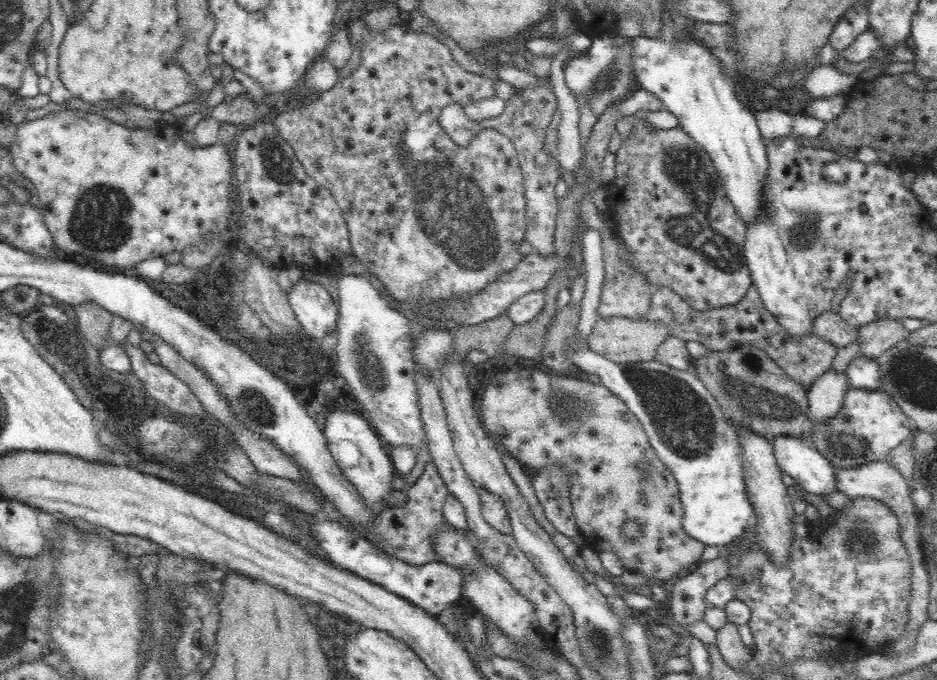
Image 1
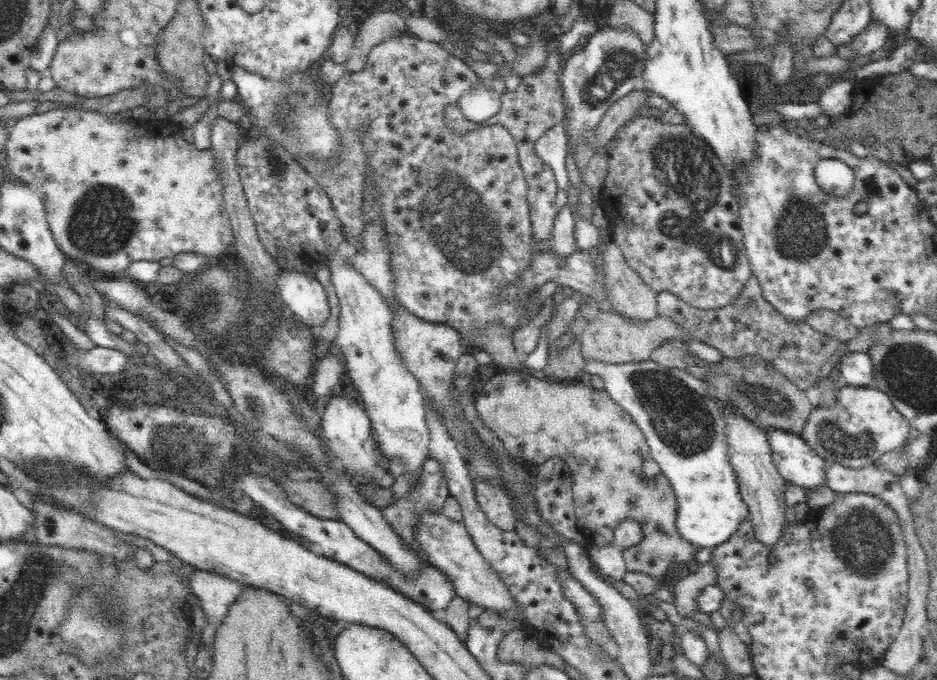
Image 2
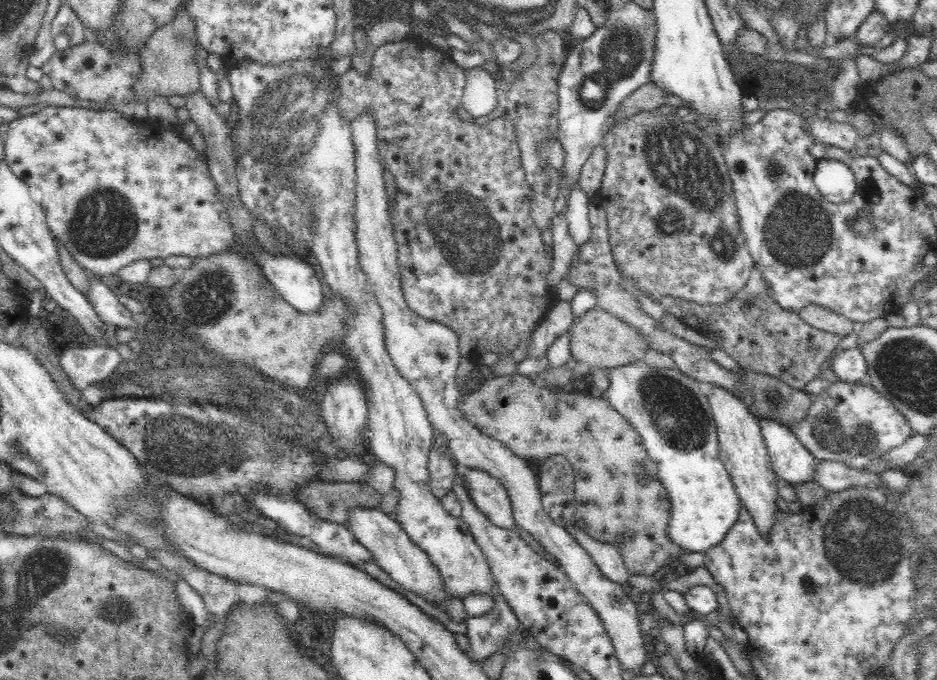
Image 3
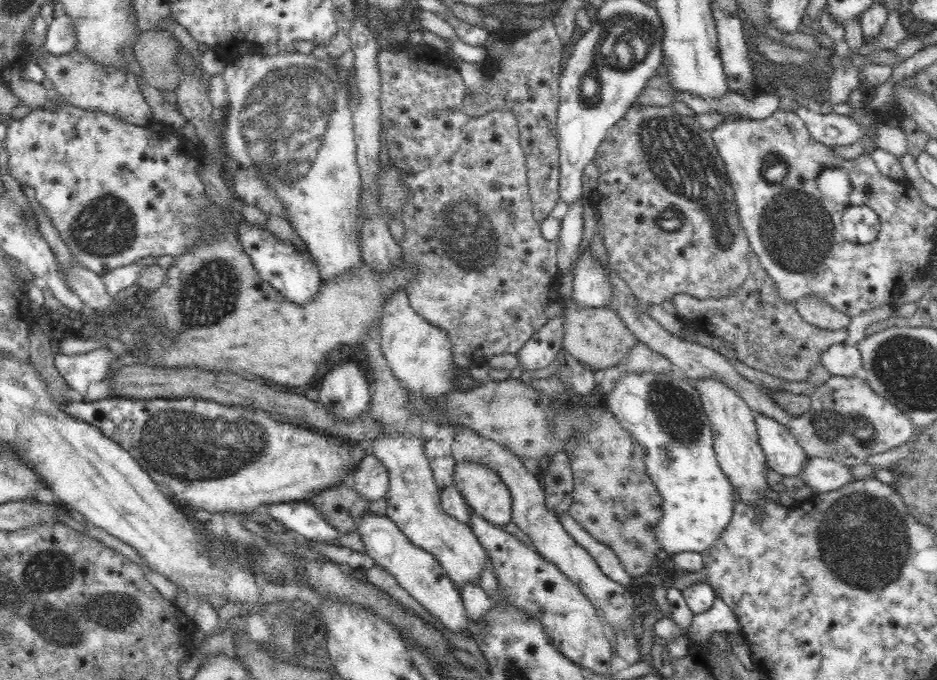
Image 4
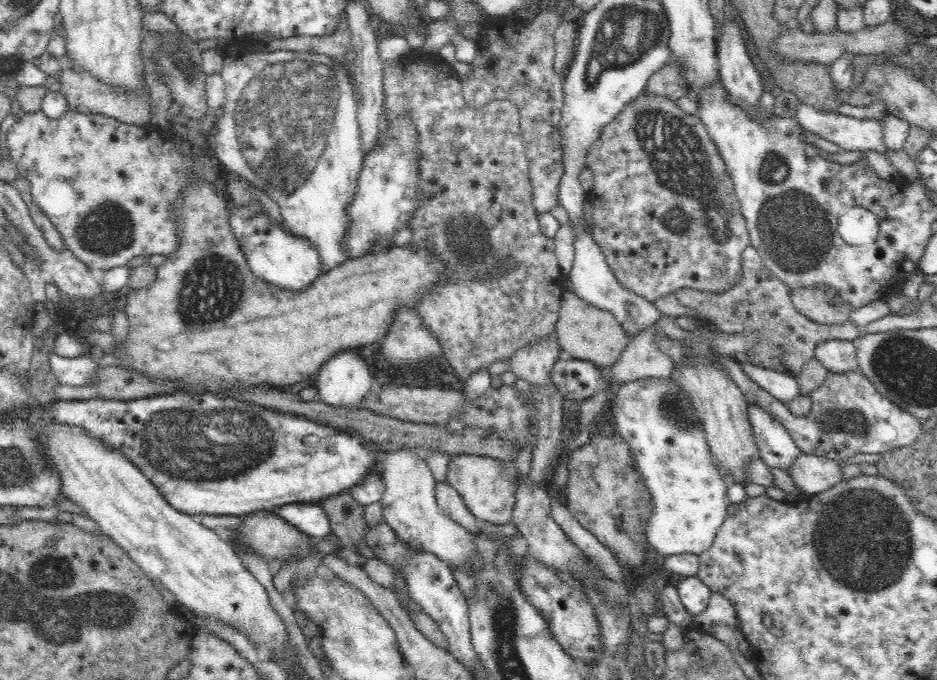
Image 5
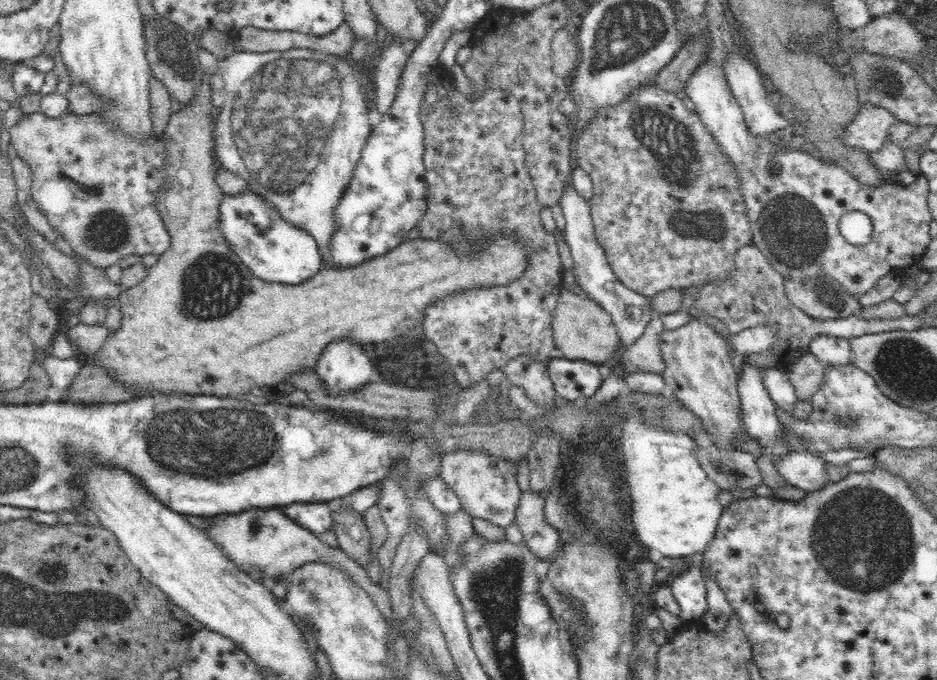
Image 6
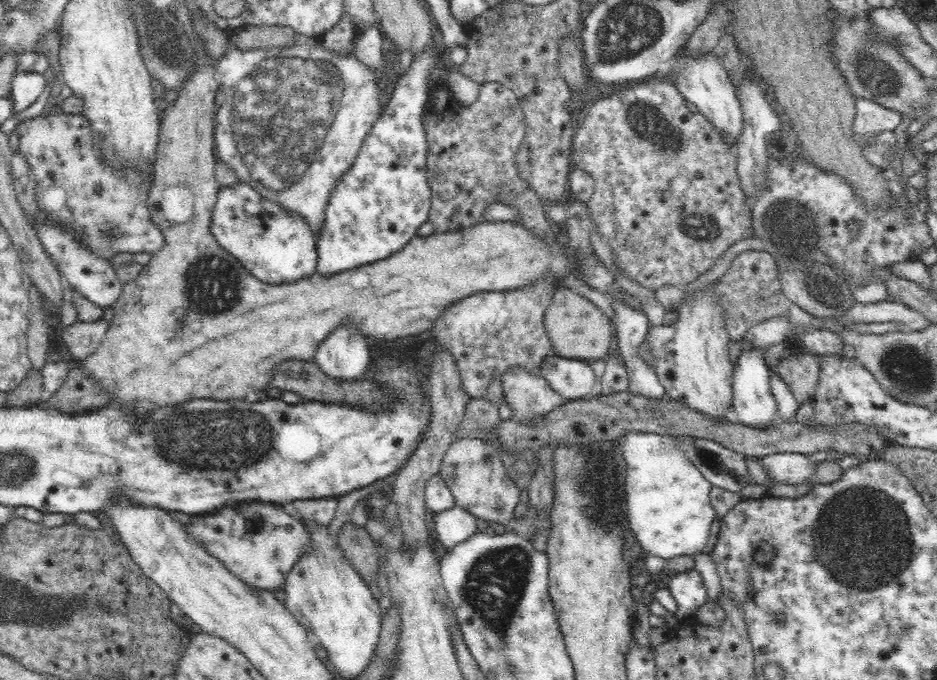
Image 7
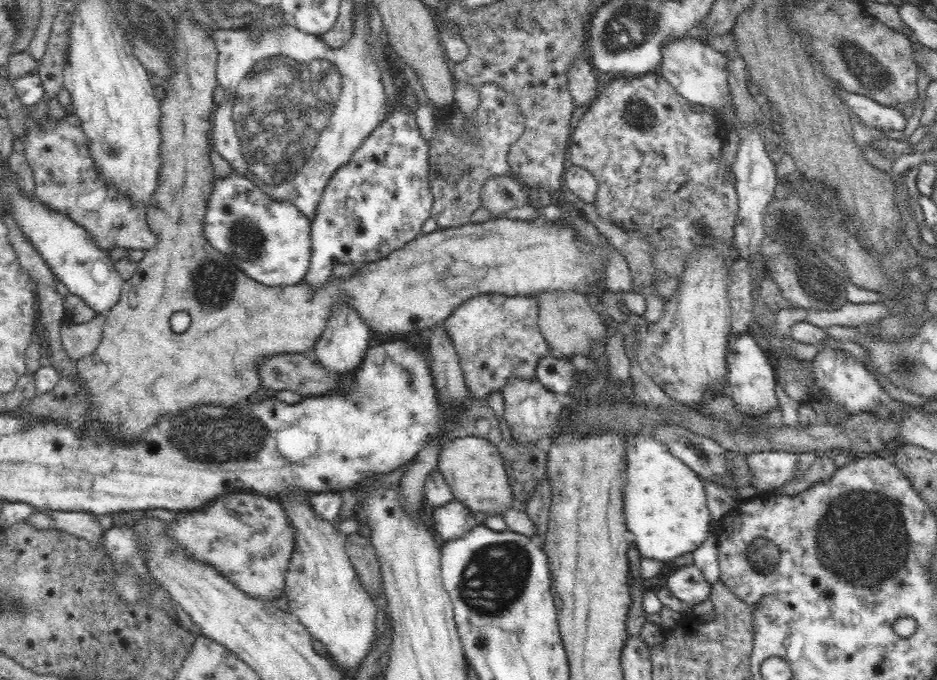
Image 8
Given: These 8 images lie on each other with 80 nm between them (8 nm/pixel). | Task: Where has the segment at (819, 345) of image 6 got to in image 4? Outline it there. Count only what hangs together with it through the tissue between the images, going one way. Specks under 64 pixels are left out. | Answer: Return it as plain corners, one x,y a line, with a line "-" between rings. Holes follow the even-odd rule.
838,343
821,354
821,363
832,375
855,376
863,368
857,345

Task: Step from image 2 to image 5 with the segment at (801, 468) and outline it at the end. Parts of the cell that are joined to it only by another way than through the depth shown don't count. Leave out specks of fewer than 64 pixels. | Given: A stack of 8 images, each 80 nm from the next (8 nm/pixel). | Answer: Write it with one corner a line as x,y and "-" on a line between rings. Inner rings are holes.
749,404
747,411
754,440
759,448
758,454
769,467
787,472
801,452
792,435
781,422
774,420
768,409

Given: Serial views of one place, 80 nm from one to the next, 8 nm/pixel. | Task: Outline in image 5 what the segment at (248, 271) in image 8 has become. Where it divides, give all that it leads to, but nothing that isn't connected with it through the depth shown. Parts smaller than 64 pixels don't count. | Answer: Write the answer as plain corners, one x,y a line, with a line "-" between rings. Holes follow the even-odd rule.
247,204
237,205
229,209
229,225
234,238
240,243
250,271
265,285
300,292
305,291
320,275
321,263
314,244
291,233
278,221
271,221
267,213
257,216

